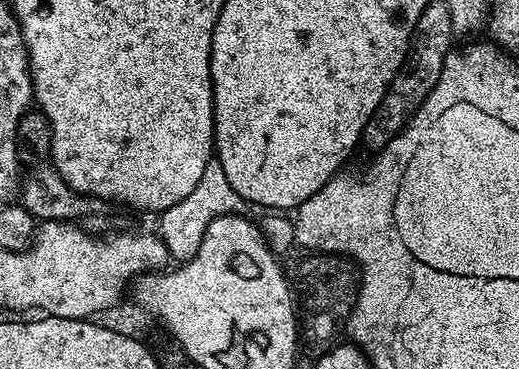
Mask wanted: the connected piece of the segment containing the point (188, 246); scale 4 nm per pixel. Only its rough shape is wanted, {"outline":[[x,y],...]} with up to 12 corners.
{"outline":[[207,164],[197,187],[160,213],[174,261],[192,259],[205,229],[246,202],[225,170]]}

